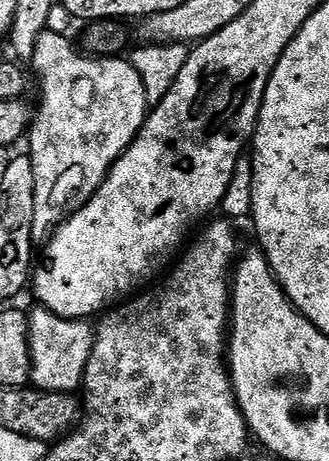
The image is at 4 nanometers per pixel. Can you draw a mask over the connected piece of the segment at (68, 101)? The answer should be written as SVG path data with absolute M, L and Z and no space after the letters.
M45 32L39 43L35 43L31 62L32 72L41 76L41 109L39 105L27 134L27 155L35 171L33 239L37 243L48 242L65 218L84 207L97 194L109 169L137 138L151 112L144 81L129 59L120 61L122 58L117 55L80 57L63 34L53 32Z

